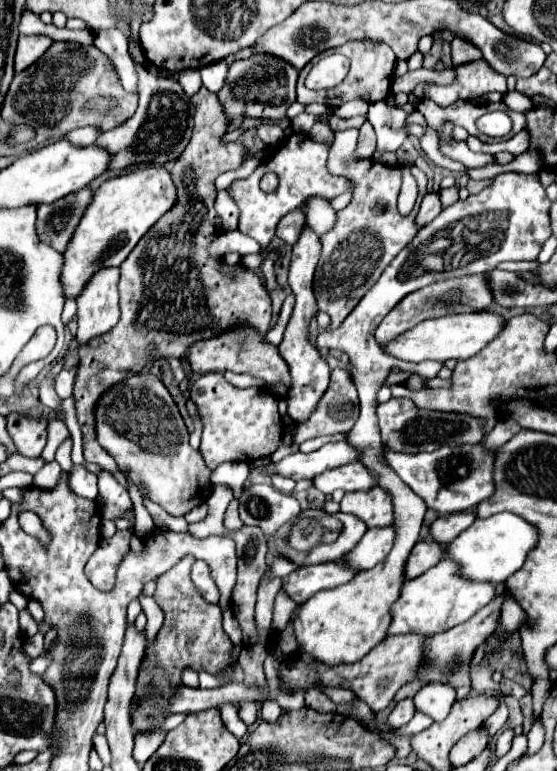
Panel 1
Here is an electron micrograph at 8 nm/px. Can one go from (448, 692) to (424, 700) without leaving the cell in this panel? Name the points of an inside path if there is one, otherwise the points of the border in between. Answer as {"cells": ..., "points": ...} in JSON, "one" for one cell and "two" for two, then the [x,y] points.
{"cells":"one","points":[[425,697]]}

